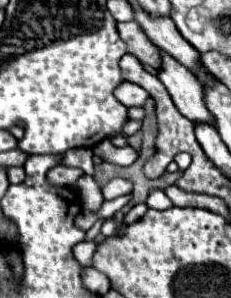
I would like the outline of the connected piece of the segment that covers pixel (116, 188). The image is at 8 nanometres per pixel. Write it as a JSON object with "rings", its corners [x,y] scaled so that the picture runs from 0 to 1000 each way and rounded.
{"rings":[[[485,597],[450,631],[442,631],[442,651],[455,671],[485,671],[502,658],[528,658],[528,651],[563,651],[571,644],[571,611],[563,604],[537,604],[537,597]]]}

